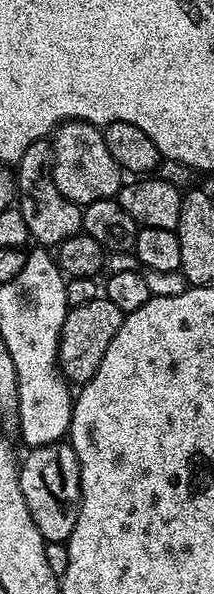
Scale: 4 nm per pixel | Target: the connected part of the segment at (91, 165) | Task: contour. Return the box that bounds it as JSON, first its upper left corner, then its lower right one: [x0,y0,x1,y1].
[51,122,123,208]

